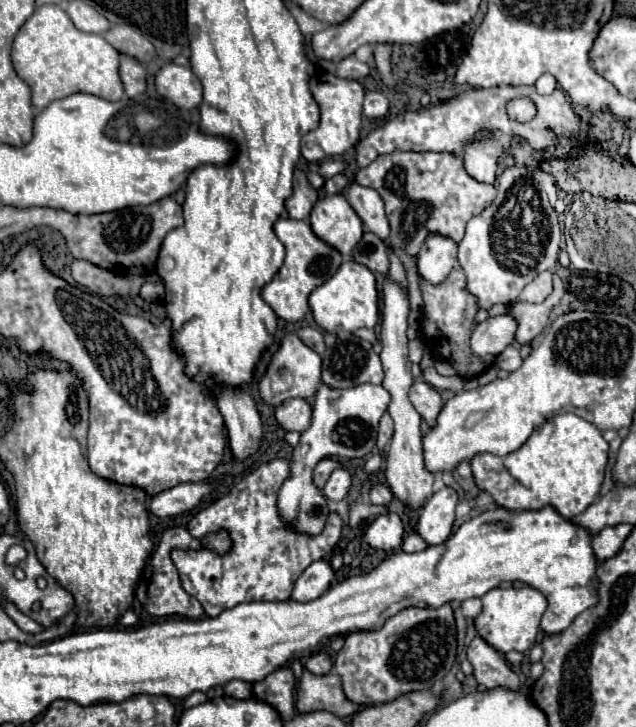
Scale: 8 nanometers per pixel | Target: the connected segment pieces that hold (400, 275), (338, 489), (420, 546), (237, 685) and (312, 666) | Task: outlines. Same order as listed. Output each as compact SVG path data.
M390 257L390 271L388 271L388 277L396 283L400 283L402 287L406 287L406 275L404 275L404 267L400 263L400 259L396 257Z
M338 467L338 469L332 471L332 475L330 475L330 479L326 481L322 493L324 493L328 499L332 499L332 501L340 501L340 499L344 499L344 497L348 495L350 485L352 485L352 479L350 479L348 469Z
M412 533L412 535L408 535L406 539L404 539L404 543L402 543L402 549L406 551L406 553L414 553L414 551L424 551L428 547L428 543L418 535L418 533Z
M230 681L224 687L224 691L226 691L226 695L236 697L236 699L250 699L252 697L252 685L246 681Z
M320 651L320 653L314 653L310 659L306 659L304 667L316 675L322 675L322 673L328 673L332 669L332 657L326 653L326 651Z

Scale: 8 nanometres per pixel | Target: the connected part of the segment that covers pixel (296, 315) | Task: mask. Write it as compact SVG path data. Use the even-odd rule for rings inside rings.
M282 217L274 223L276 237L286 247L286 259L280 271L274 275L270 283L262 287L262 299L274 309L274 313L286 321L300 321L310 309L308 309L308 295L322 283L326 283L340 267L342 255L314 235L308 221L296 221L290 217Z

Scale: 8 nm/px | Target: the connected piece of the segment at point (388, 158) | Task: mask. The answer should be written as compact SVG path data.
M394 151L390 155L380 155L368 167L358 169L356 183L380 193L392 229L392 245L396 249L404 249L408 255L418 255L430 231L450 235L456 243L460 243L466 223L474 215L480 215L496 195L494 185L472 179L464 169L464 161L448 151Z

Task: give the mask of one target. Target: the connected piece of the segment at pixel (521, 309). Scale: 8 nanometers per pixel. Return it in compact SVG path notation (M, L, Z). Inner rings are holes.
M553 274L553 291L546 297L546 301L542 303L518 303L514 305L514 309L510 311L510 315L514 315L518 319L518 331L516 331L516 341L518 343L530 343L536 335L542 333L542 329L548 323L550 311L554 309L554 305L558 305L566 289L562 280Z

